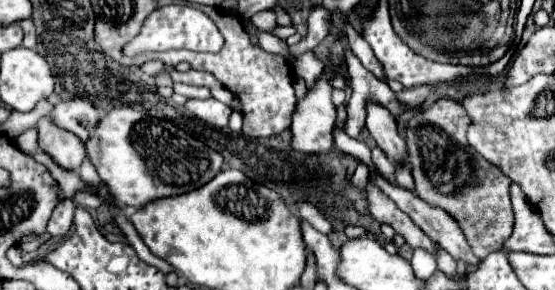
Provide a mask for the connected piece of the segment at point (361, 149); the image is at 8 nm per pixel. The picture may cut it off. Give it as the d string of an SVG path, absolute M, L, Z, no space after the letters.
M335 124L333 129L334 146L345 154L350 154L358 157L363 163L365 163L369 169L369 176L367 178L368 183L375 184L374 179L370 175L371 171L375 168L371 159L371 150L368 146L357 139L352 139L344 131L340 130Z

